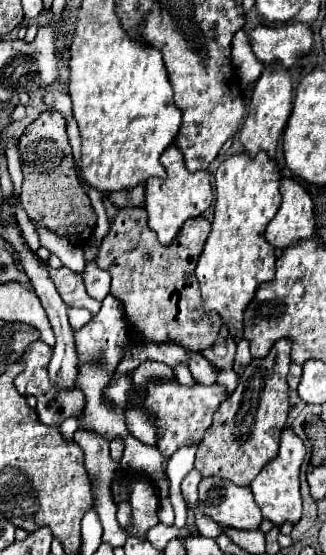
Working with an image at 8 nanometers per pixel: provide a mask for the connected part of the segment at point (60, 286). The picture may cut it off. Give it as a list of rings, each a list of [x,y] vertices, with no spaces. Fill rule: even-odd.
[[[41,260],[41,264],[49,270],[51,280],[55,282],[57,292],[61,294],[61,298],[67,306],[81,306],[81,308],[87,308],[91,312],[91,316],[97,316],[97,312],[101,308],[101,302],[97,302],[97,300],[93,300],[91,296],[85,294],[85,284],[83,284],[83,278],[79,274],[71,272],[65,266],[59,268],[59,270],[53,270],[43,260]]]

